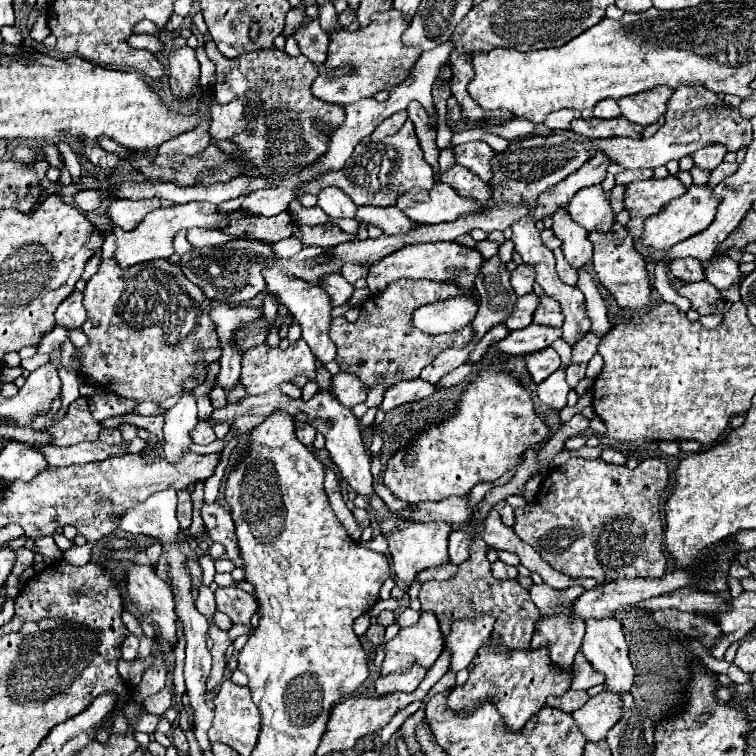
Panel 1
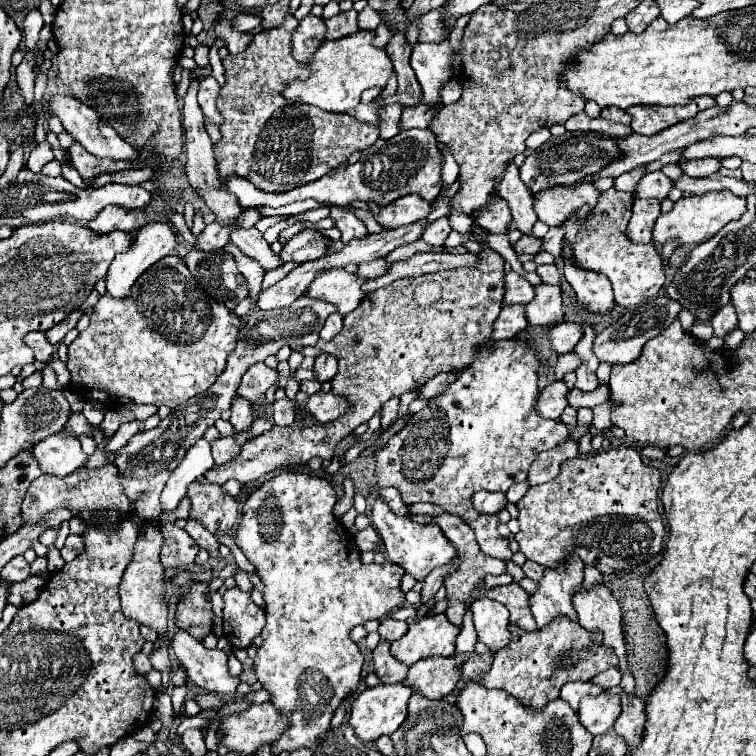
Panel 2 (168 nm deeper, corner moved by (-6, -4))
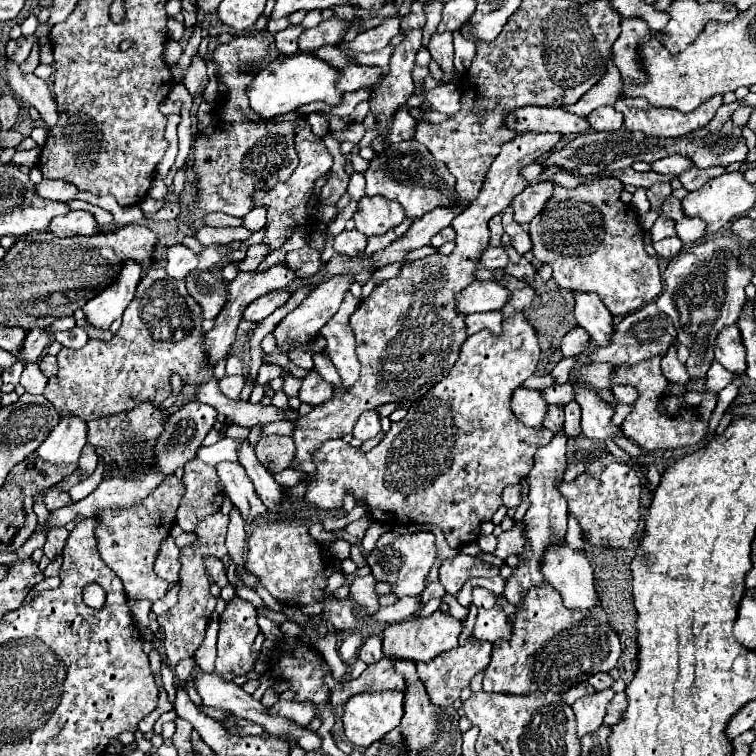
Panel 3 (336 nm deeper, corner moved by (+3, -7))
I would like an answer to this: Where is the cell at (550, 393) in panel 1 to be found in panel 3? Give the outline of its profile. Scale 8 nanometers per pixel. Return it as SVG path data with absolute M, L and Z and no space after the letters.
M517 388L511 398L511 410L527 426L539 426L545 418L545 406L547 402L541 398L539 390L527 390Z

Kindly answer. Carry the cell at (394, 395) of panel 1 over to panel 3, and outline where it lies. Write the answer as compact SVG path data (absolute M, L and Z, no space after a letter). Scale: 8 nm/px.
M375 410L365 412L357 420L357 424L353 428L353 436L359 438L359 440L363 440L363 442L369 440L369 438L373 438L373 436L377 436L379 432L381 432L381 424L379 424L379 414Z

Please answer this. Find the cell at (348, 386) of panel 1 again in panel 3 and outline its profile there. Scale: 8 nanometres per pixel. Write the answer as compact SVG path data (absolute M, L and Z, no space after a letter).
M155 262L141 278L135 298L127 306L123 324L113 340L89 340L81 350L63 348L57 354L59 370L49 378L43 396L55 406L59 416L73 414L89 422L129 410L145 400L163 404L171 396L171 376L177 372L183 384L199 384L199 402L213 406L237 426L253 428L255 424L269 424L275 420L297 420L299 414L295 410L277 410L275 406L241 400L235 402L221 394L217 378L211 376L213 366L205 356L205 330L201 322L201 306L189 296L185 282L169 278L163 266Z

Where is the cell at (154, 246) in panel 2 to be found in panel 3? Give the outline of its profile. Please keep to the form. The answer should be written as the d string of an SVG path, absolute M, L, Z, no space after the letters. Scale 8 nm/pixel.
M125 262L119 278L109 288L105 288L101 294L97 294L97 298L91 298L83 306L87 324L99 330L107 330L113 320L121 318L125 308L133 300L141 274L143 274L141 264Z

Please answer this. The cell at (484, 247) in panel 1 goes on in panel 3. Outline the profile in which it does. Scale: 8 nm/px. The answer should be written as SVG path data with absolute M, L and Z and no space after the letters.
M399 262L384 266L373 273L373 276L367 281L367 284L362 287L361 299L364 300L372 292L373 288L379 284L379 282L394 278L399 274L401 265Z

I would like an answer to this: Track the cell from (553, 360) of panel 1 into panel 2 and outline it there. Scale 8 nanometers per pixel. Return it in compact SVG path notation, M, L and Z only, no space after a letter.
M564 353L564 355L560 355L558 361L556 361L556 369L554 369L556 379L562 379L566 373L576 371L578 365L580 365L580 359L578 359L574 353Z

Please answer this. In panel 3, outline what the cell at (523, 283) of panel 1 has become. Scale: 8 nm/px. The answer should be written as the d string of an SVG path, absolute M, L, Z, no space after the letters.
M493 280L473 282L465 290L457 292L455 300L457 300L457 312L461 312L463 316L475 312L491 312L503 308L503 304L509 300L509 290Z

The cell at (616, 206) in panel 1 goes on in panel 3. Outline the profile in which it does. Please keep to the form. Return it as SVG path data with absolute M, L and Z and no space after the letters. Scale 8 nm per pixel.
M617 178L587 180L577 188L563 188L555 184L553 196L545 202L541 214L529 222L529 236L533 240L533 256L553 268L553 278L559 286L571 292L595 292L613 316L625 316L655 300L663 286L657 268L657 258L649 256L643 246L643 228L639 216L629 204L621 202L623 184Z

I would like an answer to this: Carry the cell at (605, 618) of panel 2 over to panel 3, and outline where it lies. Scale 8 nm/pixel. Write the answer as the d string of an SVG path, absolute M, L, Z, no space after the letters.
M567 542L553 544L545 550L545 562L541 564L545 580L561 592L567 608L591 608L597 600L593 586L593 570L585 552L579 552Z

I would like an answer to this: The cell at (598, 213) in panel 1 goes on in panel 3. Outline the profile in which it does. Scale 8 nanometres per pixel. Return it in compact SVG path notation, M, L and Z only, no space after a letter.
M541 182L541 184L529 184L521 194L517 194L511 202L513 208L513 220L519 224L531 222L541 208L545 206L545 202L551 198L551 190L553 190L553 182Z

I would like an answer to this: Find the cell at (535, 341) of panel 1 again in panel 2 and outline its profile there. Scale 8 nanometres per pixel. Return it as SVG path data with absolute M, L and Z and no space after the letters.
M562 321L548 329L550 347L556 353L570 353L574 349L574 345L580 341L580 337L582 337L582 327L578 323Z

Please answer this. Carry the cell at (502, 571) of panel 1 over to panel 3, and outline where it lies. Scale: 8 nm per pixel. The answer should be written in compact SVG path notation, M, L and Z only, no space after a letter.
M363 692L351 696L343 708L343 726L347 740L357 748L369 748L373 742L383 738L403 718L403 694L401 692Z

